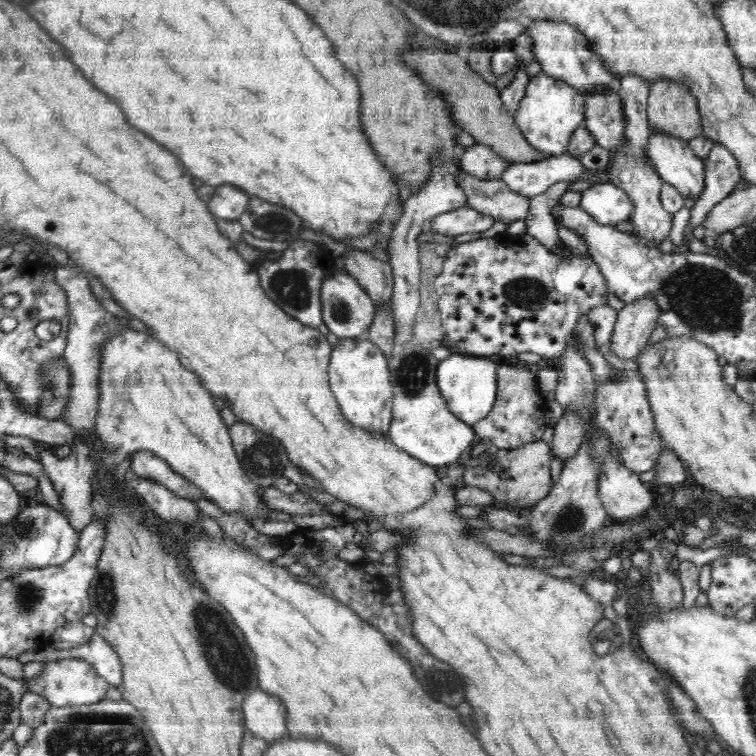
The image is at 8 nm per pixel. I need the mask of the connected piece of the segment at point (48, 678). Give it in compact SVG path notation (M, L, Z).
M64 658L45 662L42 671L29 679L24 678L28 692L44 697L52 707L78 706L94 704L106 699L110 684L102 678L92 663L82 658Z

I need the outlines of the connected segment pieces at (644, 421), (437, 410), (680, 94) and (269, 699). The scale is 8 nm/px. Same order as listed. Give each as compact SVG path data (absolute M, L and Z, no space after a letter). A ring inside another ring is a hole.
M626 366L619 377L600 385L600 398L600 424L604 424L604 428L608 428L608 432L620 440L620 448L624 448L624 462L620 460L620 463L638 475L653 470L658 455L662 454L663 442L654 425L641 374L633 367Z
M408 344L402 350L394 350L388 358L392 397L392 423L389 438L400 450L433 467L446 467L458 460L462 451L472 447L475 431L459 420L448 409L448 403L440 394L436 382L437 364L430 349Z
M656 81L650 85L647 119L653 132L692 140L703 134L701 116L691 92L674 81Z
M254 689L244 699L245 728L272 743L286 734L286 706L278 696Z

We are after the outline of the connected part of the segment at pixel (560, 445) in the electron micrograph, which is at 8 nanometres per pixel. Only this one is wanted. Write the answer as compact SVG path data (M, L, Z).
M566 411L553 430L553 439L550 440L552 452L554 456L558 456L558 460L564 466L580 451L584 436L586 436L584 423L576 412Z

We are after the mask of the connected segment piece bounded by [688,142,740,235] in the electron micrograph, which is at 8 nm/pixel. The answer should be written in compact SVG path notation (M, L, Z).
M714 142L710 154L704 161L704 191L691 208L691 217L688 221L693 230L696 230L695 235L700 232L708 212L740 186L739 165L727 148Z

